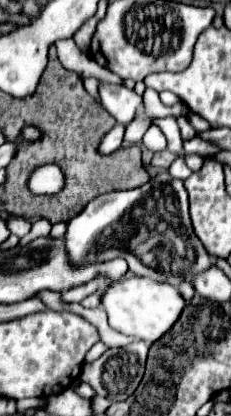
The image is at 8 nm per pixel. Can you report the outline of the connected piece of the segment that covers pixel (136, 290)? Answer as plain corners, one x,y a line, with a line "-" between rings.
133,273
133,276
110,283
102,293
102,307
108,315
110,327
114,327
124,335
142,339
150,345
154,343
154,339
160,339
166,331
170,331
170,327
178,321
178,313
182,313
186,303
176,287
152,281
150,277
140,277
136,273

